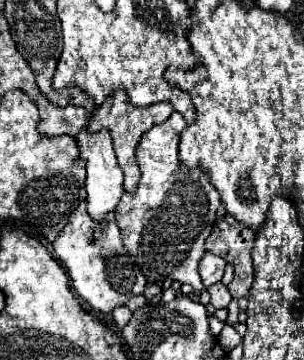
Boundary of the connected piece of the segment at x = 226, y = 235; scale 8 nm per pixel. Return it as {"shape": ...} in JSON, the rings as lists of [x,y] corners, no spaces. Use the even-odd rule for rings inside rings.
{"shape":[[[231,215],[219,219],[207,237],[205,251],[223,257],[225,261],[233,263],[235,277],[229,283],[229,291],[233,299],[241,299],[249,295],[253,283],[253,263],[251,263],[251,249],[255,235],[253,231],[237,223]]]}

